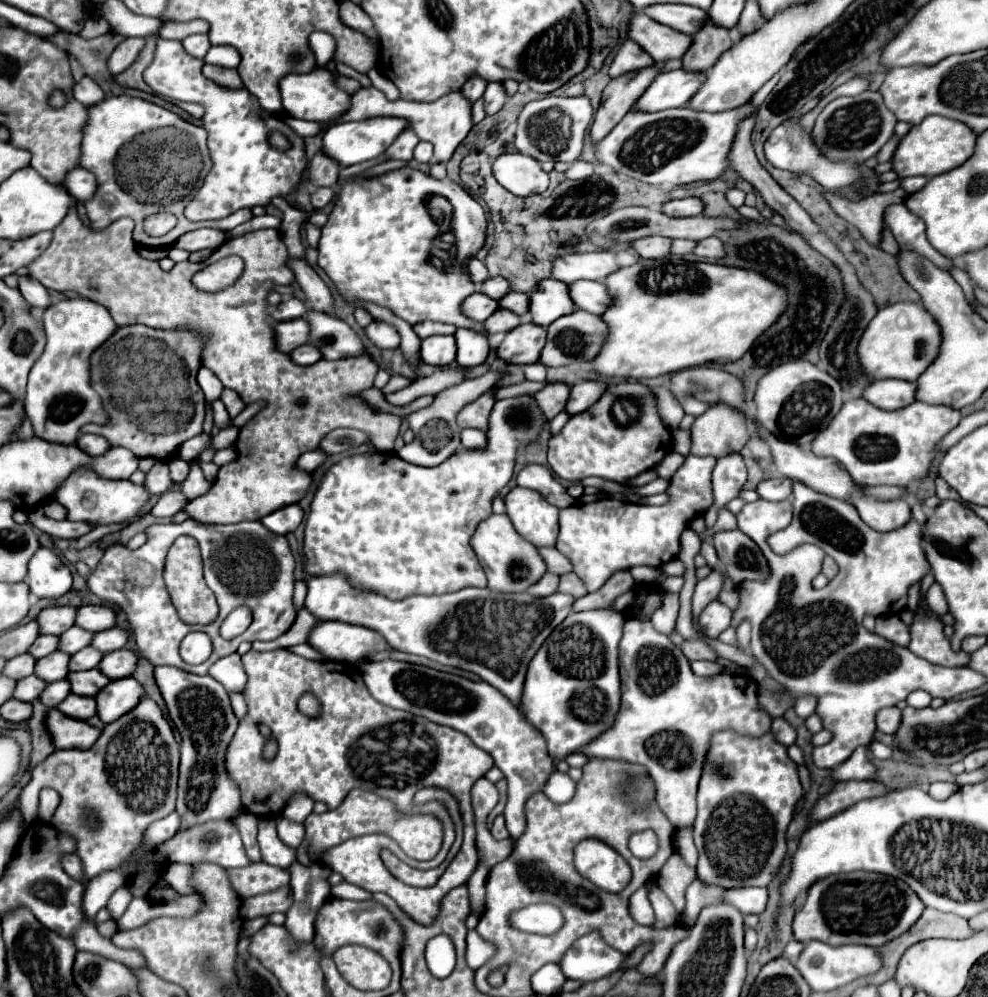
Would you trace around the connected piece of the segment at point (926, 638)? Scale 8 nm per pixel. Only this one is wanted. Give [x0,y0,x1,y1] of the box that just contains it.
[909,611,971,667]

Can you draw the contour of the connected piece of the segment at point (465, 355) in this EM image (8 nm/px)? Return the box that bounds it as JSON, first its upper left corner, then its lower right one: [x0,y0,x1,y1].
[455,329,489,369]

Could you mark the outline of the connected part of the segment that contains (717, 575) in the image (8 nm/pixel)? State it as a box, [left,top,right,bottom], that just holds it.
[693,571,725,633]

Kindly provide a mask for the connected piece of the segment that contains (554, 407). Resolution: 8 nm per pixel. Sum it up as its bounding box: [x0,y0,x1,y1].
[535,381,571,421]

